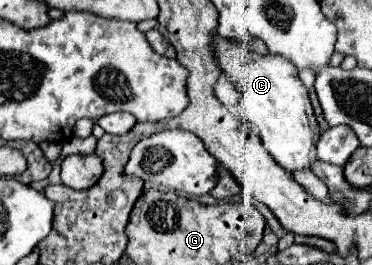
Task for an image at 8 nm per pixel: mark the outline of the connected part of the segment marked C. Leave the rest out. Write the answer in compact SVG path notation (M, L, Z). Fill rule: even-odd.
M218 36L214 46L214 56L220 70L232 78L240 92L240 112L252 126L258 128L264 148L270 152L270 156L282 168L286 168L286 172L294 174L296 170L312 170L312 162L318 158L316 144L320 138L320 126L316 122L308 90L302 86L294 64L276 54L258 56L246 50L244 44Z

